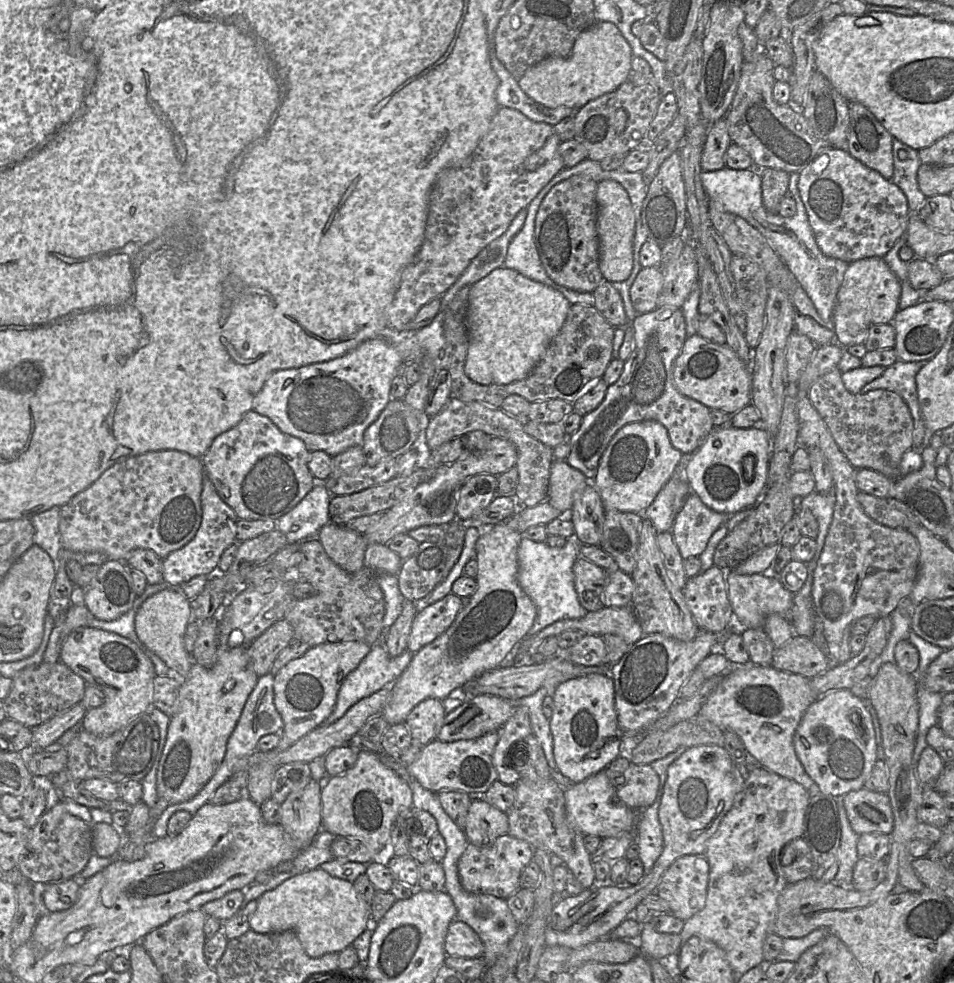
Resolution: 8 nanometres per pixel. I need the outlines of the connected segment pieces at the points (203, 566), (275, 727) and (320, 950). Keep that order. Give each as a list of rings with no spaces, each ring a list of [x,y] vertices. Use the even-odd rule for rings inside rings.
[[[206,475],[201,492],[202,521],[195,536],[184,546],[163,559],[163,580],[172,587],[179,587],[198,575],[211,576],[218,571],[218,563],[224,550],[237,543],[236,522],[233,509],[219,496]]]
[[[269,672],[258,678],[254,689],[249,694],[245,702],[237,724],[227,741],[226,753],[221,765],[205,786],[193,798],[184,802],[170,804],[162,812],[158,819],[156,819],[151,825],[151,834],[153,838],[162,838],[167,836],[168,821],[175,812],[185,810],[193,815],[199,810],[199,808],[206,804],[214,792],[234,773],[235,763],[257,749],[258,740],[262,736],[281,732],[284,723],[281,715],[274,705],[274,676],[275,675]]]
[[[316,868],[297,874],[261,895],[250,929],[261,934],[293,931],[308,956],[318,958],[351,946],[370,922],[371,904],[358,895],[353,883]]]

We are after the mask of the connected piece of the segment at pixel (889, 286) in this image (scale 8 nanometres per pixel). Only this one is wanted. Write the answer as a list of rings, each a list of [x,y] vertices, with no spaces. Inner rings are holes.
[[[870,257],[850,263],[838,290],[833,311],[836,343],[844,348],[862,344],[873,325],[892,323],[899,310],[901,289],[901,282],[883,258]]]

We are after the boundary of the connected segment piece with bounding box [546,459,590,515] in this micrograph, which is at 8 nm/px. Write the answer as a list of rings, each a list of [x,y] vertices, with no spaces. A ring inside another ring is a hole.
[[[553,460],[550,469],[547,500],[551,506],[566,515],[570,512],[577,494],[590,481],[566,461]]]

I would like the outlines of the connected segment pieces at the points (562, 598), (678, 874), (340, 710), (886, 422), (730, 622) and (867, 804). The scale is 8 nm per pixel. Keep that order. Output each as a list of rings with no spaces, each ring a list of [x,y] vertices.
[[[523,535],[518,547],[517,581],[537,608],[537,615],[526,637],[534,636],[542,629],[564,619],[579,619],[588,611],[580,604],[574,586],[573,565],[580,556],[577,536],[567,538],[562,548],[552,548],[546,542],[535,542]]]
[[[684,855],[664,872],[655,895],[668,903],[671,915],[686,921],[704,908],[708,879],[706,855]]]
[[[376,642],[371,645],[370,652],[362,659],[356,669],[351,671],[343,680],[337,694],[336,703],[331,714],[323,722],[322,725],[330,725],[341,718],[346,711],[356,702],[365,698],[384,686],[391,686],[393,682],[403,673],[409,665],[412,656],[410,650],[406,649],[402,654],[396,657],[391,657],[383,642]]]
[[[837,366],[812,384],[808,397],[826,423],[840,450],[853,467],[874,470],[892,481],[902,477],[900,463],[903,454],[912,448],[914,423],[909,407],[900,395],[885,389],[876,389],[864,394],[853,394],[845,388],[842,372]]]
[[[713,566],[695,577],[688,578],[682,589],[686,605],[700,630],[725,635],[731,630],[731,626],[734,629],[735,619],[728,597],[726,573],[725,570]]]
[[[863,787],[845,794],[843,803],[851,827],[858,835],[892,833],[894,816],[888,793],[873,792]]]

